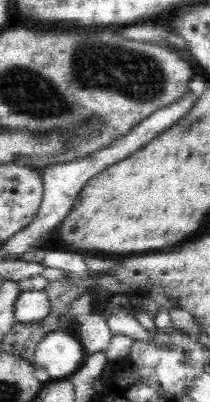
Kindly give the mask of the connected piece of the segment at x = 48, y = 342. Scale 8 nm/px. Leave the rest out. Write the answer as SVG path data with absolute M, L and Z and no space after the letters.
M52 330L37 343L34 362L47 370L51 381L59 381L68 379L81 369L86 356L73 331Z

